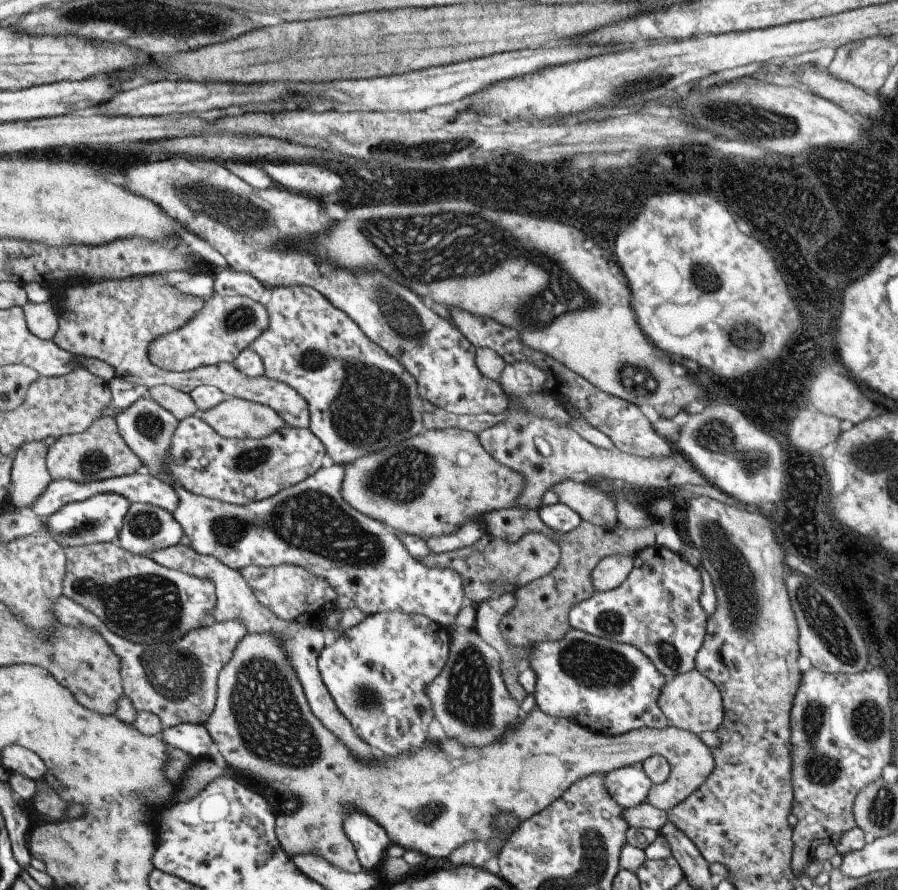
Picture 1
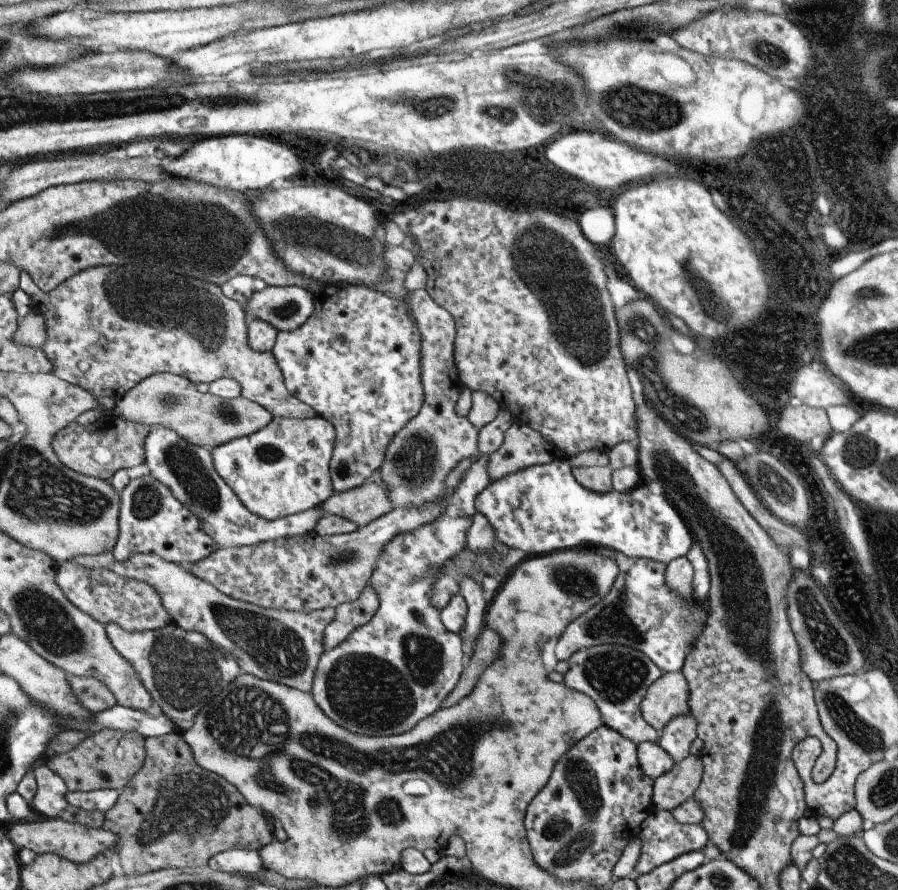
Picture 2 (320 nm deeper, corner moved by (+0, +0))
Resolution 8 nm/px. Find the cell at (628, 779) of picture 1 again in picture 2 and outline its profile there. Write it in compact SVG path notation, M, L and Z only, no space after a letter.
M643 741L636 745L636 757L640 771L652 780L667 772L674 764L672 756L656 742L651 741Z

